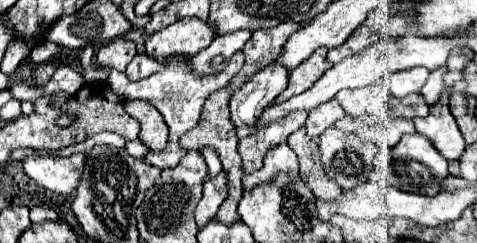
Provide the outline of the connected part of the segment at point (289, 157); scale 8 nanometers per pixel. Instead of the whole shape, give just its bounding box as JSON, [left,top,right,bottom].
[245,144,299,192]

